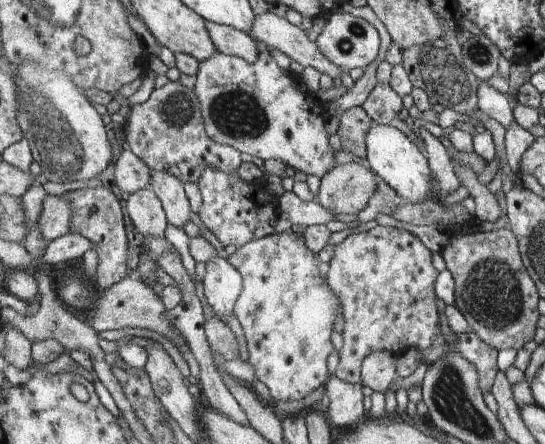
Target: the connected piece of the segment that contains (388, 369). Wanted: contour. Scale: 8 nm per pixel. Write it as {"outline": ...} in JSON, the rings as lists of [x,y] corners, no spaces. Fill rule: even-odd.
{"outline":[[[390,351],[370,353],[361,364],[361,384],[371,387],[373,391],[385,393],[395,377],[396,361],[397,356]]]}

